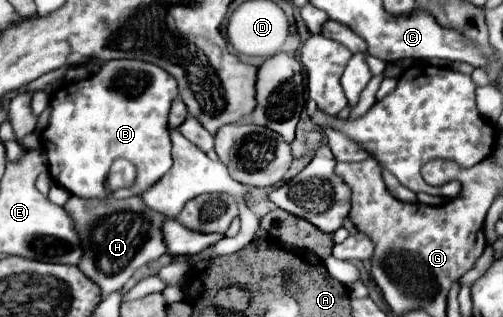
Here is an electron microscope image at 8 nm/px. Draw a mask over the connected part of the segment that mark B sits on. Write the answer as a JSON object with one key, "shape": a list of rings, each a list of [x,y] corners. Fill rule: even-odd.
{"shape":[[[132,58],[108,60],[92,78],[72,86],[62,84],[52,94],[52,116],[42,134],[48,172],[54,182],[80,198],[108,194],[130,198],[144,192],[172,166],[168,108],[176,96],[178,82],[174,76],[156,64]],[[116,158],[130,160],[136,168],[136,178],[130,188],[108,192],[104,180]]]}

